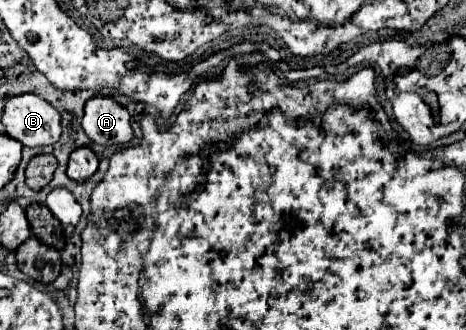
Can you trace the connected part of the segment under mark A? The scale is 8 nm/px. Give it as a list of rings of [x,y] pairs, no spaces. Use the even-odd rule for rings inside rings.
[[[93,95],[85,103],[83,129],[93,143],[115,145],[133,139],[129,111],[107,95]]]

